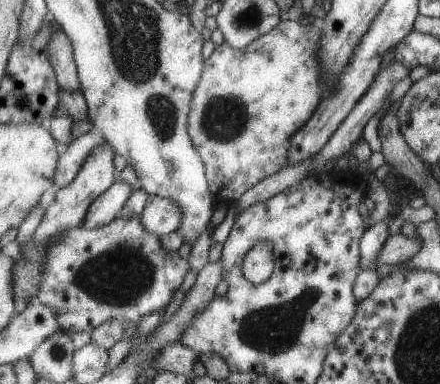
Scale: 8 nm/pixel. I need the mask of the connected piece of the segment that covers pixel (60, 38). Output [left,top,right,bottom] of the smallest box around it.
[50,24,81,92]

